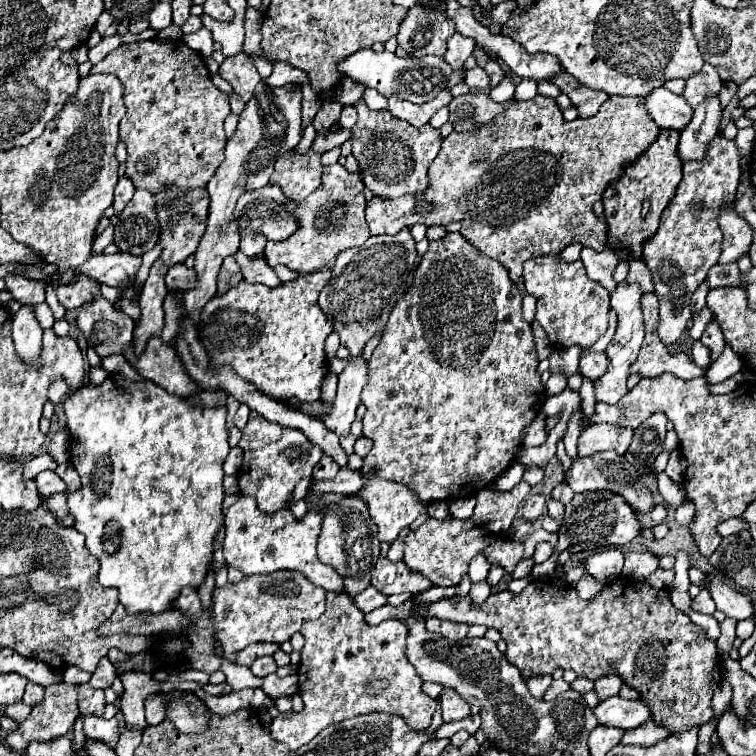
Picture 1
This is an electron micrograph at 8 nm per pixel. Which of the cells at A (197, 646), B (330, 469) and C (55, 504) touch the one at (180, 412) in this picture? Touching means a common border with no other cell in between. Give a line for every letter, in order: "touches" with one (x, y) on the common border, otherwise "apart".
A: touches (180, 593)
B: apart
C: touches (69, 510)

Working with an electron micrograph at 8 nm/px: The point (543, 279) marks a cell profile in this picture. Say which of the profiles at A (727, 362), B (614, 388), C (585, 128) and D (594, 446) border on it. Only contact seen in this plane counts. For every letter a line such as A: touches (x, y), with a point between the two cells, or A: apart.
A: apart
B: touches (608, 299)
C: touches (536, 256)
D: apart

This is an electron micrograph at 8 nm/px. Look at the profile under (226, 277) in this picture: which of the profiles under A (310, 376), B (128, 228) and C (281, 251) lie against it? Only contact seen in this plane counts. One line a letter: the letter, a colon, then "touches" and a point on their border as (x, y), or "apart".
A: touches (230, 288)
B: apart
C: apart

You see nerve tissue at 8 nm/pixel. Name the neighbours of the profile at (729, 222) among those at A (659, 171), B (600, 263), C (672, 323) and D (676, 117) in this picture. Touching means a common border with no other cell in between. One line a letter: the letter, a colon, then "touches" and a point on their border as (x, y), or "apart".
A: apart
B: apart
C: touches (721, 229)
D: apart

